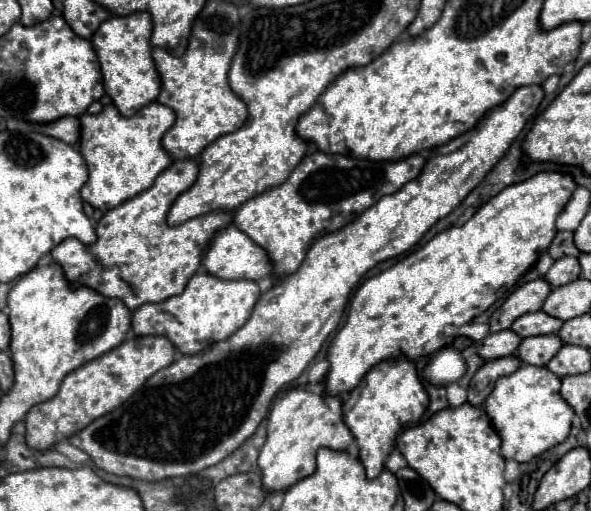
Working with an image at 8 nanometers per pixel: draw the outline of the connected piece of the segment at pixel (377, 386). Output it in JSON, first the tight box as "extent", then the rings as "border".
{"extent":[342,357,428,479],"border":[[[406,357],[382,361],[364,375],[360,385],[344,401],[342,413],[346,427],[358,441],[360,463],[364,465],[368,479],[378,477],[380,471],[386,469],[386,461],[394,449],[396,435],[408,423],[418,421],[426,411],[426,407],[428,407],[428,395],[418,379],[414,363],[408,361]]]}

